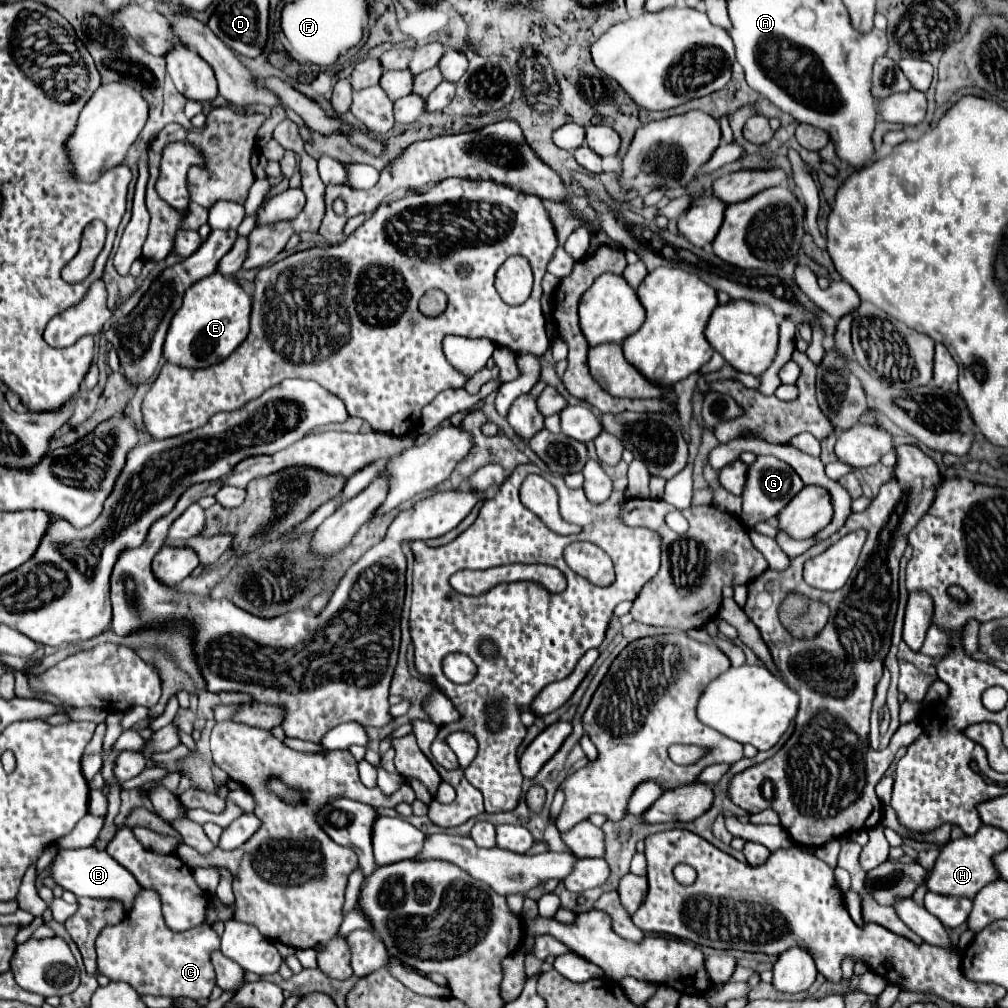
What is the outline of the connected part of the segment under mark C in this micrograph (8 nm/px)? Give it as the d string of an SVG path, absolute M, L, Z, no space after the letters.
M151 889L141 891L133 909L115 927L105 927L97 937L99 973L111 981L125 981L141 995L209 999L215 987L215 971L209 953L219 947L219 937L209 925L173 933L161 915L159 895Z

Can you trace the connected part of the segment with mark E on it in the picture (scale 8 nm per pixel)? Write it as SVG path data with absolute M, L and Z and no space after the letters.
M213 273L191 285L183 297L181 309L175 313L163 345L165 361L177 367L203 369L227 359L249 333L251 297L235 279Z

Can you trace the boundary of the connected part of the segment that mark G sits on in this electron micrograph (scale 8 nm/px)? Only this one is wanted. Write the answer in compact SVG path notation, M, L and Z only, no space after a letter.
M757 455L757 459L747 469L747 485L743 487L741 521L745 521L747 527L753 527L759 521L775 517L801 489L803 489L801 477L785 461L773 455Z

